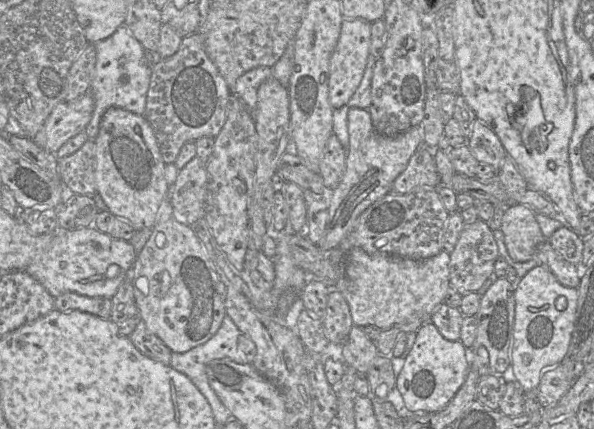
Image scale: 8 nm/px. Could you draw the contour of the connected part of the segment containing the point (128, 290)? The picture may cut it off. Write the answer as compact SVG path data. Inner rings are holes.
M125 280L112 298L110 319L122 336L129 337L142 320L136 305L132 281Z

